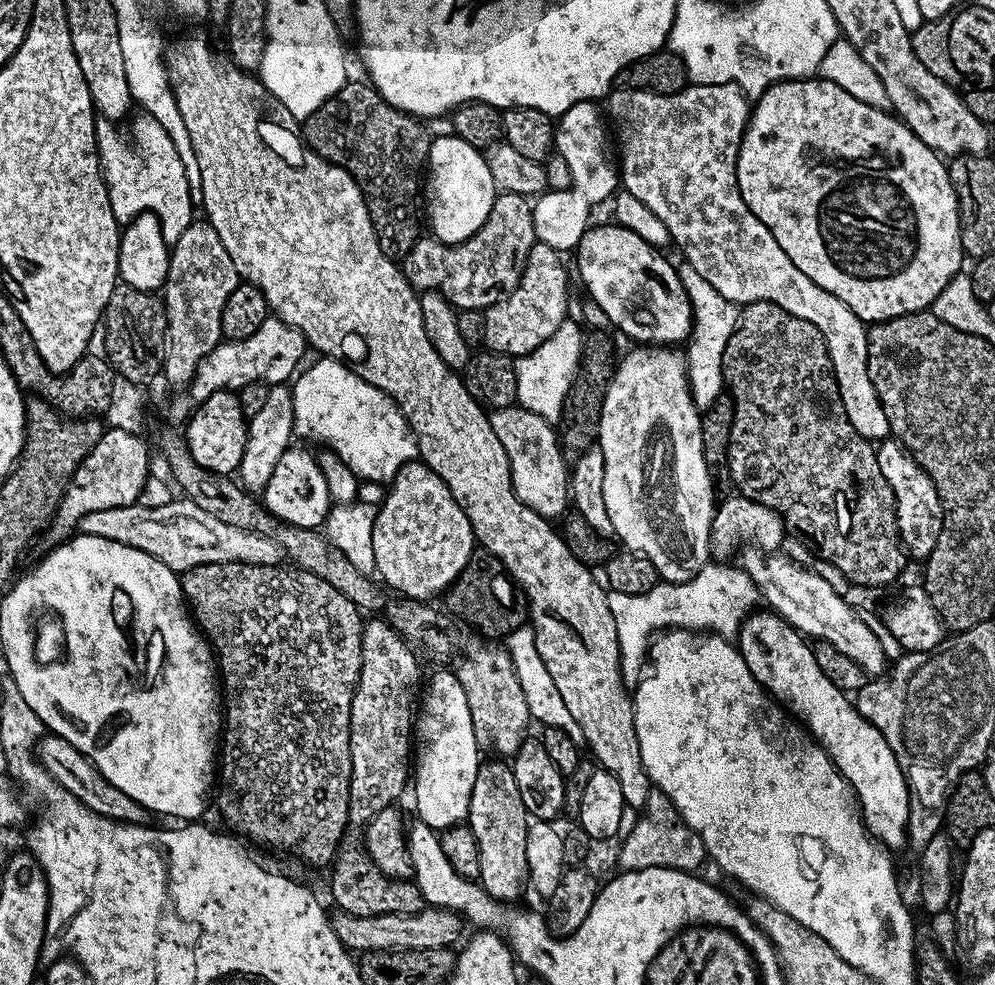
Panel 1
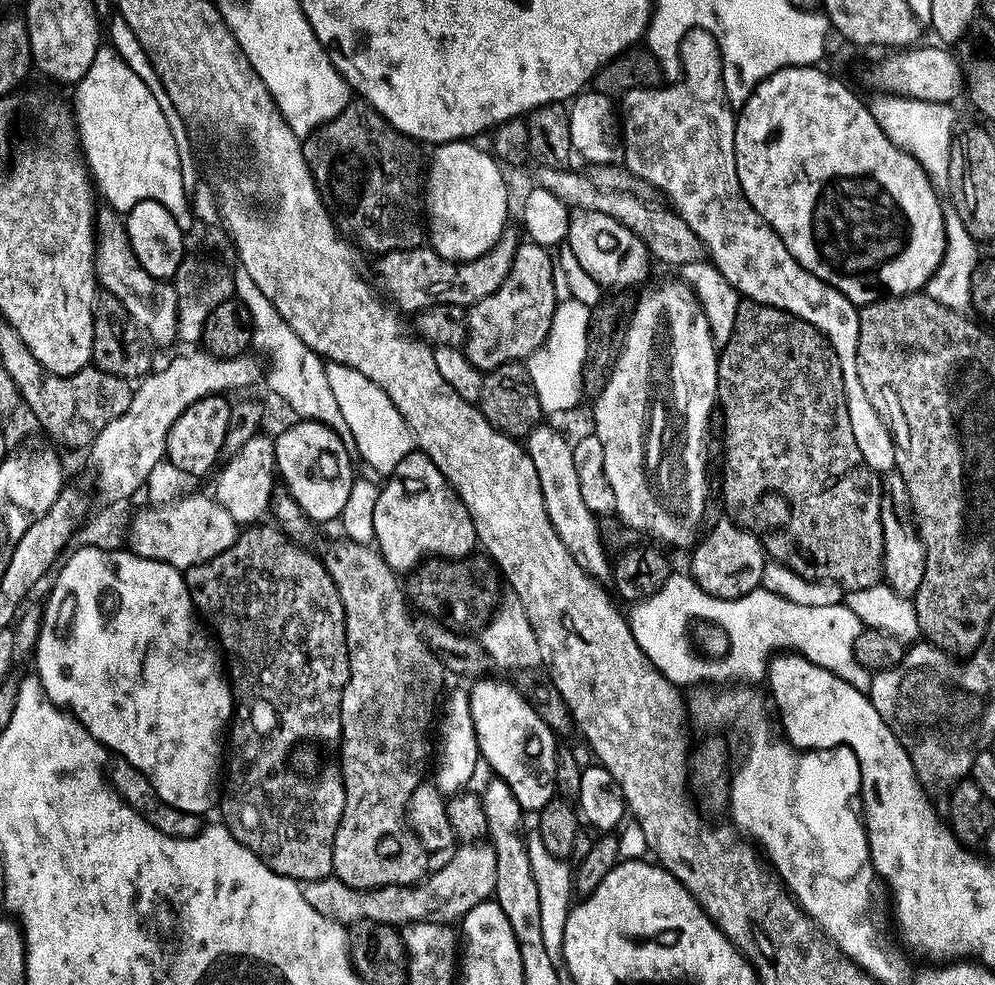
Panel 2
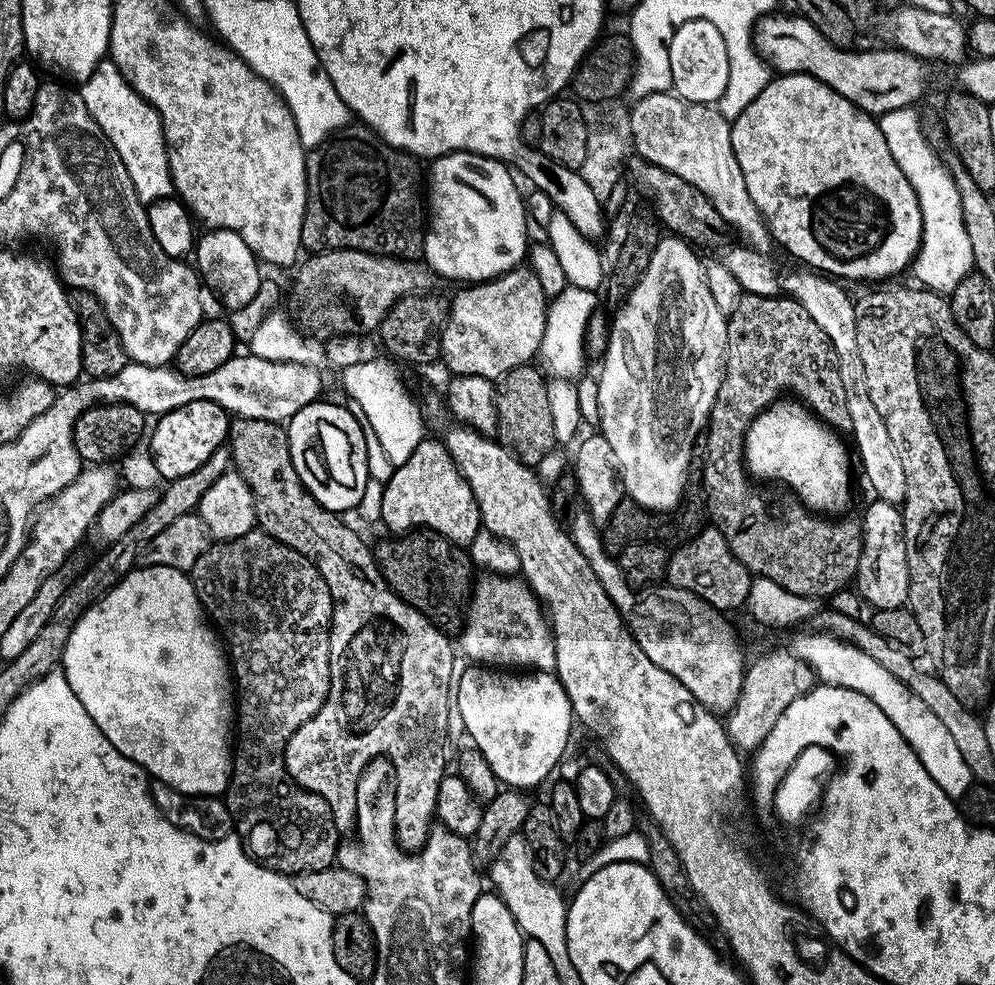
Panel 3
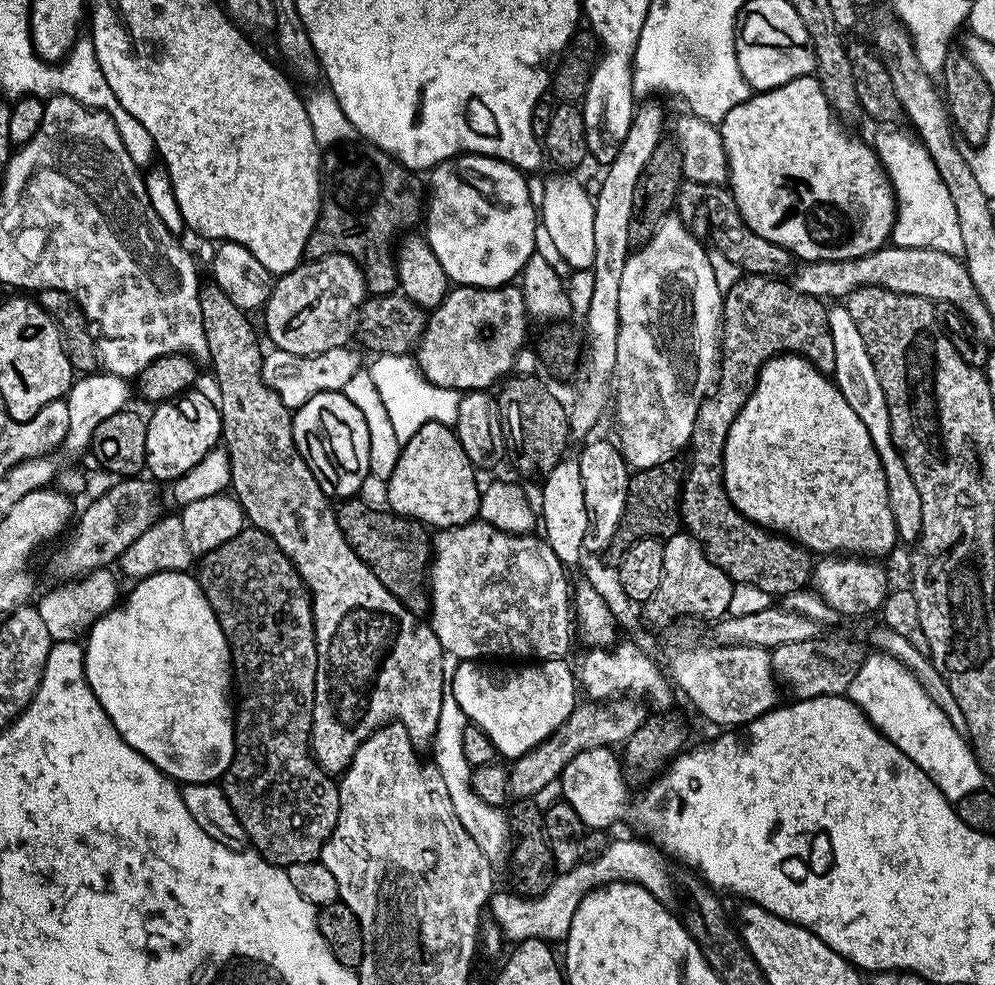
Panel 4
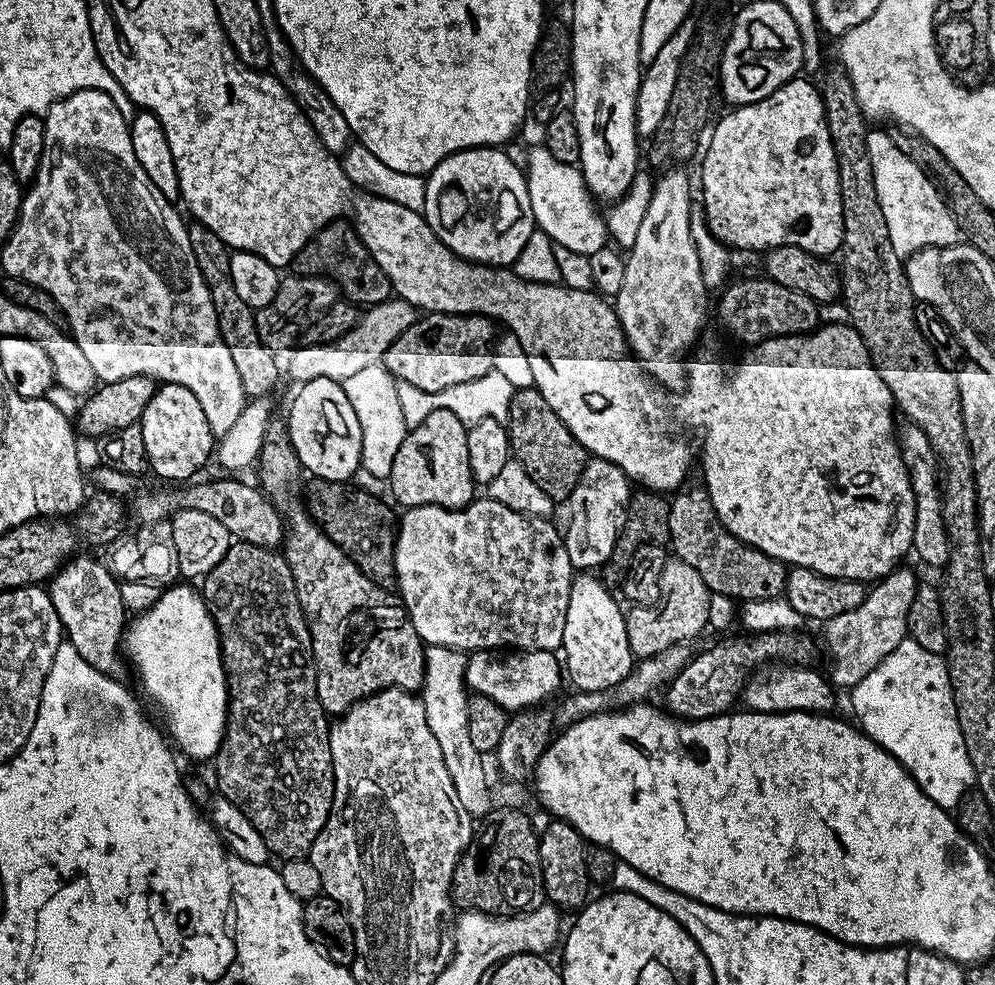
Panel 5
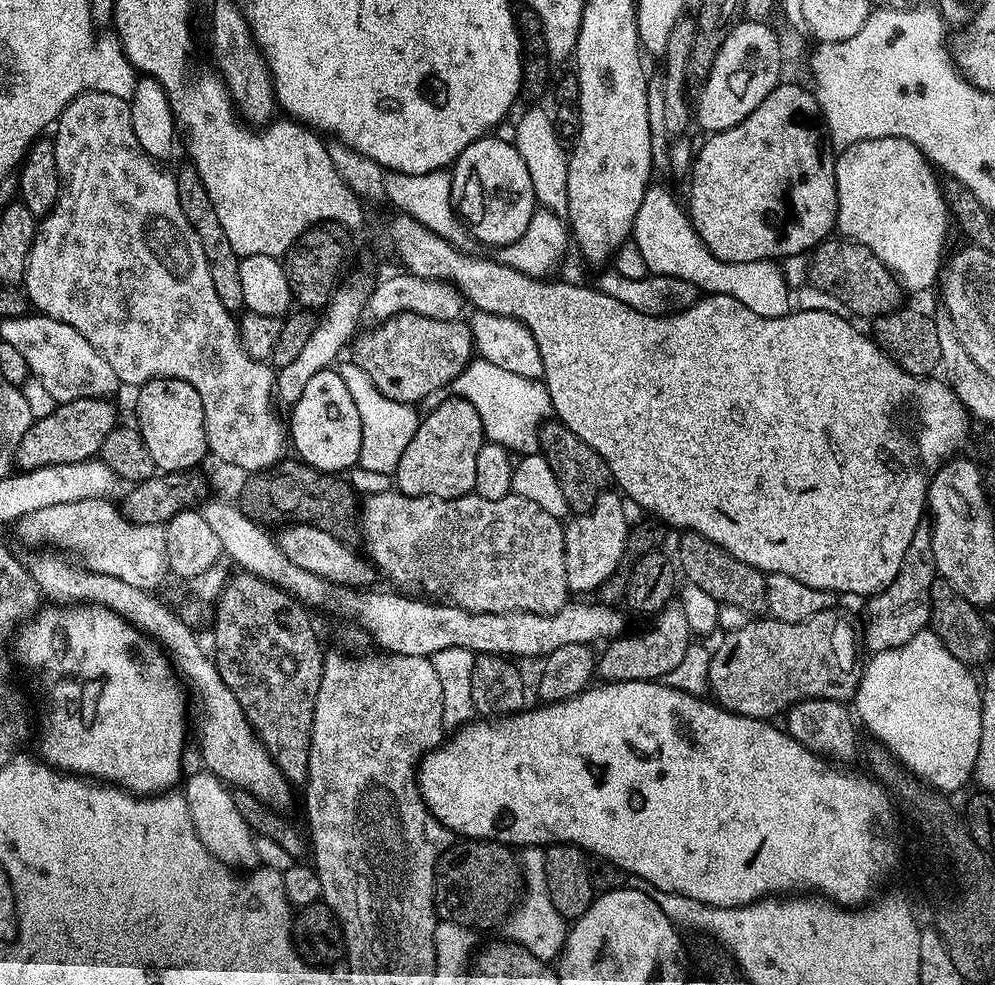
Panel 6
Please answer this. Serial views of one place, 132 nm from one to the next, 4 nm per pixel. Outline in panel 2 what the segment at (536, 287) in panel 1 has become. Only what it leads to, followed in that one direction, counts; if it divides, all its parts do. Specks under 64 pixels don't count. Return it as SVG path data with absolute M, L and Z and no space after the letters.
M525 239L514 254L506 282L502 282L494 294L486 294L486 298L467 309L468 336L462 350L485 374L503 364L527 361L542 346L556 305L553 253L547 247Z

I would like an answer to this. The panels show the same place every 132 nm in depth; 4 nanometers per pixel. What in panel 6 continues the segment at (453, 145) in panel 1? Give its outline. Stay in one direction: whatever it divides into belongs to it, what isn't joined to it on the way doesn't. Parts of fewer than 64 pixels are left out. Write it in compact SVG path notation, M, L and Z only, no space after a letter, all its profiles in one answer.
M496 134L481 136L462 150L450 168L456 215L460 217L467 235L493 246L508 245L522 237L531 216L538 209L534 186L530 182L530 170L526 170L522 154L515 143L501 139Z

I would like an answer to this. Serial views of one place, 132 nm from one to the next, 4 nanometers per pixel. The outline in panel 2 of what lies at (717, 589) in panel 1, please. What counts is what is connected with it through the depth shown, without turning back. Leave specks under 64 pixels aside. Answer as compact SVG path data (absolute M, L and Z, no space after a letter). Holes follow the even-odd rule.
M673 574L662 590L650 598L635 601L631 608L632 613L629 611L626 619L638 646L653 666L677 686L763 681L768 674L768 661L781 650L795 652L812 664L838 674L838 678L850 682L859 692L867 693L872 684L873 673L862 667L852 653L854 638L862 625L843 602L834 606L801 606L798 602L786 602L786 598L762 586L738 598L718 598L706 594L691 575ZM691 620L705 620L724 631L728 653L721 660L711 660L692 649L692 640L688 637Z

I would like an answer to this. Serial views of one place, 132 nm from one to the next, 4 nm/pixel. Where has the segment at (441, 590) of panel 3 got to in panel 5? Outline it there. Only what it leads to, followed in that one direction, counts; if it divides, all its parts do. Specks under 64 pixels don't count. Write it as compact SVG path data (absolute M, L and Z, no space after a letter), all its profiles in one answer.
M313 479L311 483L309 488L307 485L303 489L302 503L312 521L364 571L370 582L379 588L395 589L394 546L398 516L392 513L393 505L387 499L357 488L352 482Z

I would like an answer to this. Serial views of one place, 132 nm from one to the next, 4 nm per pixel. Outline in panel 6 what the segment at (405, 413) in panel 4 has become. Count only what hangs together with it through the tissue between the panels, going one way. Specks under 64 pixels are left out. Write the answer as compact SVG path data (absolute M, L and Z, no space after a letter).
M474 358L462 374L447 386L451 396L462 397L471 403L482 419L484 437L515 455L539 453L540 427L552 415L549 390L541 379L520 376L481 358Z

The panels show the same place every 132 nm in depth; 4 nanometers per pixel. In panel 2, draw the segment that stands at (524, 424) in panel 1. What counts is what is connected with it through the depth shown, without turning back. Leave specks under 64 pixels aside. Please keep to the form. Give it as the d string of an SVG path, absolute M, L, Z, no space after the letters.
M537 426L526 437L526 451L534 462L534 470L538 470L538 482L542 490L542 498L546 502L546 514L558 534L562 538L562 546L570 550L574 562L586 570L588 576L604 582L610 576L610 552L605 548L600 537L600 526L596 513L586 506L578 487L578 474L574 471L574 454L572 444L560 432L552 428Z

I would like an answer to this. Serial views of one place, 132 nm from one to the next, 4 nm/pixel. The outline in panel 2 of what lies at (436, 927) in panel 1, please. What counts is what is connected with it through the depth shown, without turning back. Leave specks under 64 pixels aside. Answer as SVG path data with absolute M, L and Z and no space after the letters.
M461 843L451 856L452 860L446 861L437 872L435 869L419 884L412 884L408 888L351 888L337 876L331 875L321 880L307 881L303 885L304 897L306 902L310 902L310 906L314 906L314 910L318 910L318 914L322 914L322 918L330 918L345 926L363 920L393 926L425 922L451 925L453 922L463 921L467 912L474 910L474 906L489 899L495 893L498 878L498 858L491 843Z

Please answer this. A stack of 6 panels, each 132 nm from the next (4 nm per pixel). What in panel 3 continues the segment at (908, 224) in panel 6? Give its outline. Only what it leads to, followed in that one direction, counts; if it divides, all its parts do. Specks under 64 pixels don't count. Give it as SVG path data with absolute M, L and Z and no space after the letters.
M915 107L890 110L879 117L882 138L886 138L886 146L890 146L890 154L894 154L894 162L902 174L906 174L906 182L914 186L914 194L918 194L918 206L922 210L922 238L916 259L910 265L913 272L921 280L923 287L930 292L950 294L968 272L973 271L970 238L966 234L966 226L962 222L962 200L958 198L958 186L948 172L948 165L935 152L933 141L929 140L927 131L920 128L920 120L916 117Z

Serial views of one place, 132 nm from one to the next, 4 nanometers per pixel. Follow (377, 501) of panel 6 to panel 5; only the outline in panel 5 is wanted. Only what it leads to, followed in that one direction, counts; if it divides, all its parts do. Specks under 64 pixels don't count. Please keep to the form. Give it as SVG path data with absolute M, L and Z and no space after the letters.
M489 498L473 499L472 503L467 504L465 508L443 508L437 504L404 508L398 520L394 546L395 591L400 597L400 603L408 611L414 630L418 630L425 645L437 644L447 648L459 648L468 654L477 650L531 650L534 648L543 652L556 652L563 642L563 626L566 623L566 610L570 601L574 569L570 562L570 554L566 554L561 529L556 529L552 522L551 519L542 516L529 516L518 510L512 510L509 506Z

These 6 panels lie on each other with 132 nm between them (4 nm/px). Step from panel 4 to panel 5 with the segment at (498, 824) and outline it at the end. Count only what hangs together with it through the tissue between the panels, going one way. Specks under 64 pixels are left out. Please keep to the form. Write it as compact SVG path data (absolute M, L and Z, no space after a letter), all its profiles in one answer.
M427 645L424 649L422 699L426 706L426 722L430 722L430 730L434 733L434 738L438 738L438 746L442 746L442 762L446 762L450 778L454 778L454 790L458 790L462 806L466 806L473 818L484 818L493 807L494 801L488 793L488 776L480 761L483 760L482 754L474 750L474 745L470 742L470 729L466 726L466 706L470 695L464 682L467 665L468 656L461 649Z

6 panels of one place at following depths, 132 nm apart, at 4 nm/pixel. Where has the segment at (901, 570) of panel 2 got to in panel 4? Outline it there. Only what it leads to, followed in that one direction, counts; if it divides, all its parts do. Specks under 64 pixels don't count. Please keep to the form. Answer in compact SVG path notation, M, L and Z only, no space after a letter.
M824 554L812 565L811 591L820 595L820 600L828 608L833 608L840 616L868 616L871 612L879 613L888 597L888 572L876 558L861 558L855 554Z

